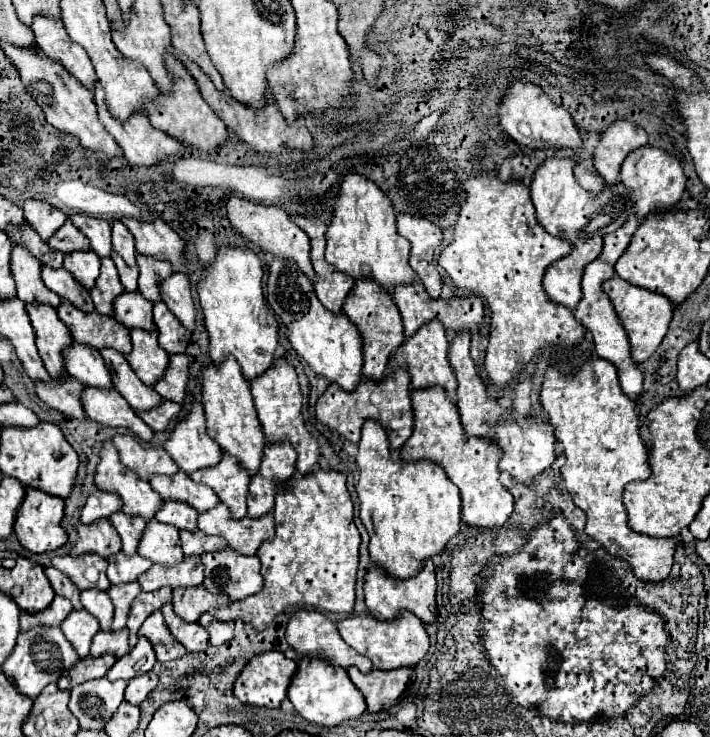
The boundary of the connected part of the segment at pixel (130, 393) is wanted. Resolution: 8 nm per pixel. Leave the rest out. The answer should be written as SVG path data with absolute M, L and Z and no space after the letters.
M107 347L99 349L99 353L111 371L113 387L133 409L141 411L153 409L163 401L163 397L153 387L147 387L143 381L139 381L139 377L131 369L123 353L117 353L117 349L107 349Z

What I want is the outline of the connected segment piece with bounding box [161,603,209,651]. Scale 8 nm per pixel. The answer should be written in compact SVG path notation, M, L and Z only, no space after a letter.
M167 603L165 607L161 607L163 617L173 633L173 637L185 645L187 651L205 651L209 645L209 633L199 625L199 623L187 623L181 617L175 615L173 605Z

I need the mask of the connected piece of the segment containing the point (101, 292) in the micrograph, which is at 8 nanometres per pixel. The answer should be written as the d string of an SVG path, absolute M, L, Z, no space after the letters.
M103 257L101 259L101 273L93 285L93 289L89 289L89 295L95 303L95 309L103 315L113 315L113 299L119 297L123 293L123 285L119 281L115 263L111 257Z

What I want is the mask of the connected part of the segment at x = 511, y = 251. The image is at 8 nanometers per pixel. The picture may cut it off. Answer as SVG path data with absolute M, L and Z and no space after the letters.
M477 171L465 181L465 199L459 209L453 241L441 251L439 265L449 273L451 281L469 293L485 297L491 309L489 345L485 355L485 369L493 383L505 385L505 379L513 379L525 363L531 361L543 345L575 345L583 339L585 327L573 317L573 311L553 303L543 289L543 275L551 263L571 253L571 245L561 237L551 237L537 221L533 203L529 199L529 187L521 181L501 181L493 171Z

